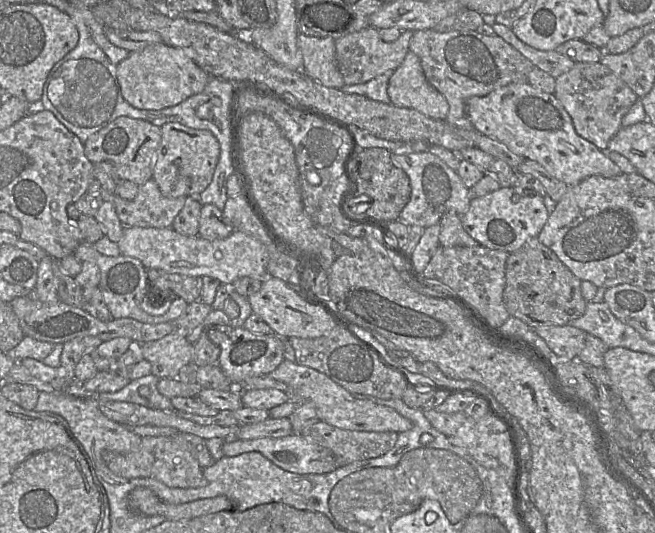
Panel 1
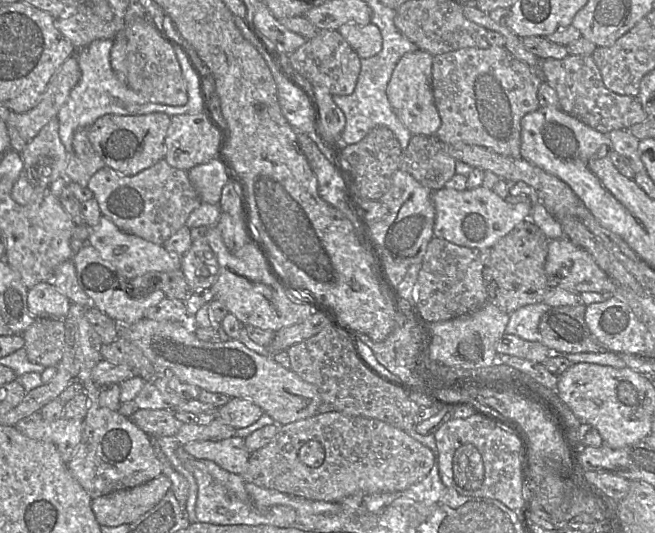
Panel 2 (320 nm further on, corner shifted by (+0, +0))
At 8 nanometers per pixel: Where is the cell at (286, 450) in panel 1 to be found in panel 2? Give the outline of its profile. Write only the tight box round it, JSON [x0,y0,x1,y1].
[182,436,251,475]

